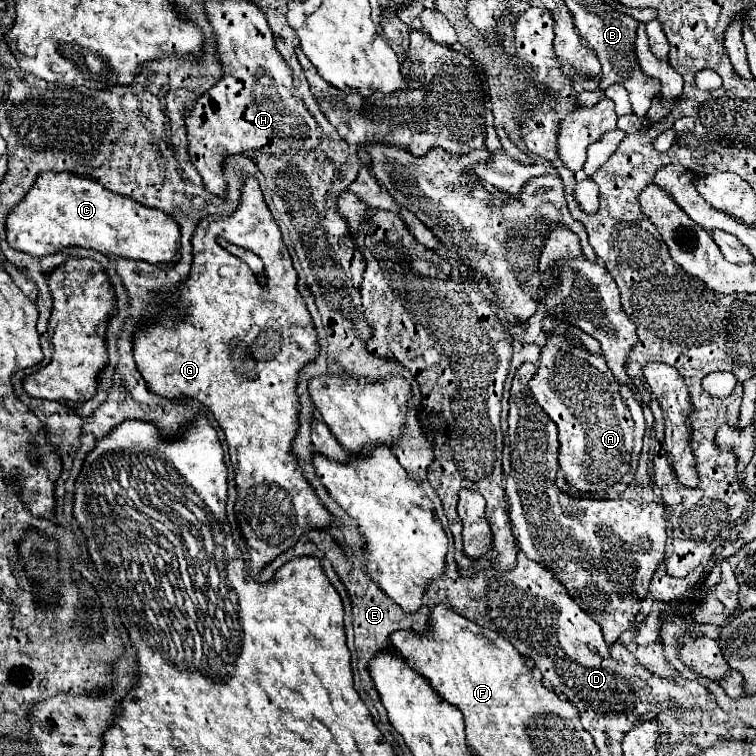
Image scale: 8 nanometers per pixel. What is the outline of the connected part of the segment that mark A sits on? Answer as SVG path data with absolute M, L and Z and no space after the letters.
M545 333L545 345L541 347L539 367L529 381L531 393L539 407L551 417L551 421L559 429L559 467L565 475L565 481L569 487L574 487L583 495L591 495L591 499L609 497L605 493L607 489L615 489L619 479L631 471L631 451L633 451L633 419L629 413L629 407L619 393L619 383L611 369L607 367L607 361L601 355L591 353L585 349L583 343L567 337L559 337L557 333Z

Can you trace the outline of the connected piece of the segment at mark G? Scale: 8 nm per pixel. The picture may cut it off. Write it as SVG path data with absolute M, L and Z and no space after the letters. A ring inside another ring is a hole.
M253 175L245 177L235 213L227 217L207 215L207 219L199 221L191 239L191 255L191 273L179 285L173 309L165 309L165 313L153 321L143 321L133 333L133 357L143 379L155 393L163 397L193 397L213 411L225 433L231 465L235 469L235 517L249 549L251 571L259 573L279 553L295 545L307 529L325 529L331 525L331 513L321 505L315 491L305 481L295 457L289 457L291 439L299 429L299 399L295 393L297 373L305 363L317 357L317 333L305 301L297 291L297 273L291 265L287 247L281 241L279 227L273 221ZM219 235L259 255L265 263L263 279L259 279L239 257L227 253L217 243Z

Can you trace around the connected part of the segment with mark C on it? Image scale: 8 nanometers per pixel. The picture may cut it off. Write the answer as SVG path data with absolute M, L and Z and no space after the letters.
M43 171L23 201L9 209L7 221L9 247L45 257L69 245L89 247L105 255L145 259L149 263L169 263L179 259L179 225L159 209L145 207L125 195L117 195L97 181L73 173Z

